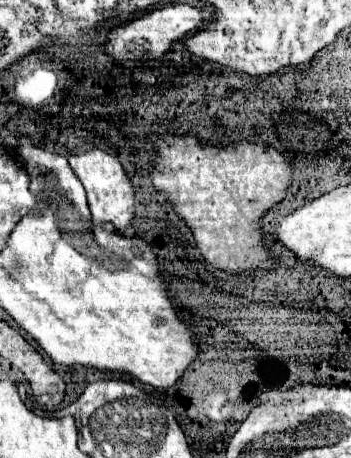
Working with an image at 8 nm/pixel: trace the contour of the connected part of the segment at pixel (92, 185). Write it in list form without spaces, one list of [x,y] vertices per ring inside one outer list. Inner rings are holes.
[[[95,148],[95,150],[83,152],[83,154],[71,156],[69,164],[71,164],[73,172],[77,174],[77,178],[81,180],[81,184],[87,190],[87,202],[89,202],[89,208],[91,208],[93,224],[111,222],[117,228],[117,232],[123,232],[133,218],[135,190],[133,190],[131,180],[125,176],[119,160],[113,158],[111,154]]]

